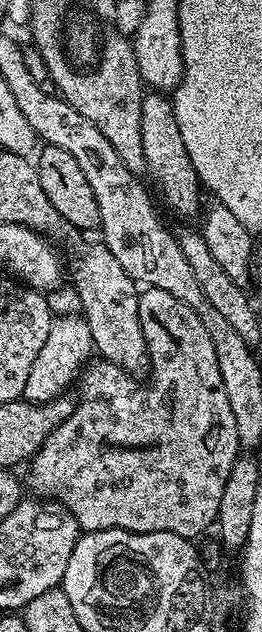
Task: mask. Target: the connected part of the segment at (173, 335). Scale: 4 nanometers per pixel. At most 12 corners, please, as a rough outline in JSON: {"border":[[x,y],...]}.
{"border":[[144,287],[153,387],[92,361],[29,492],[81,532],[218,517],[241,450],[190,305]]}

